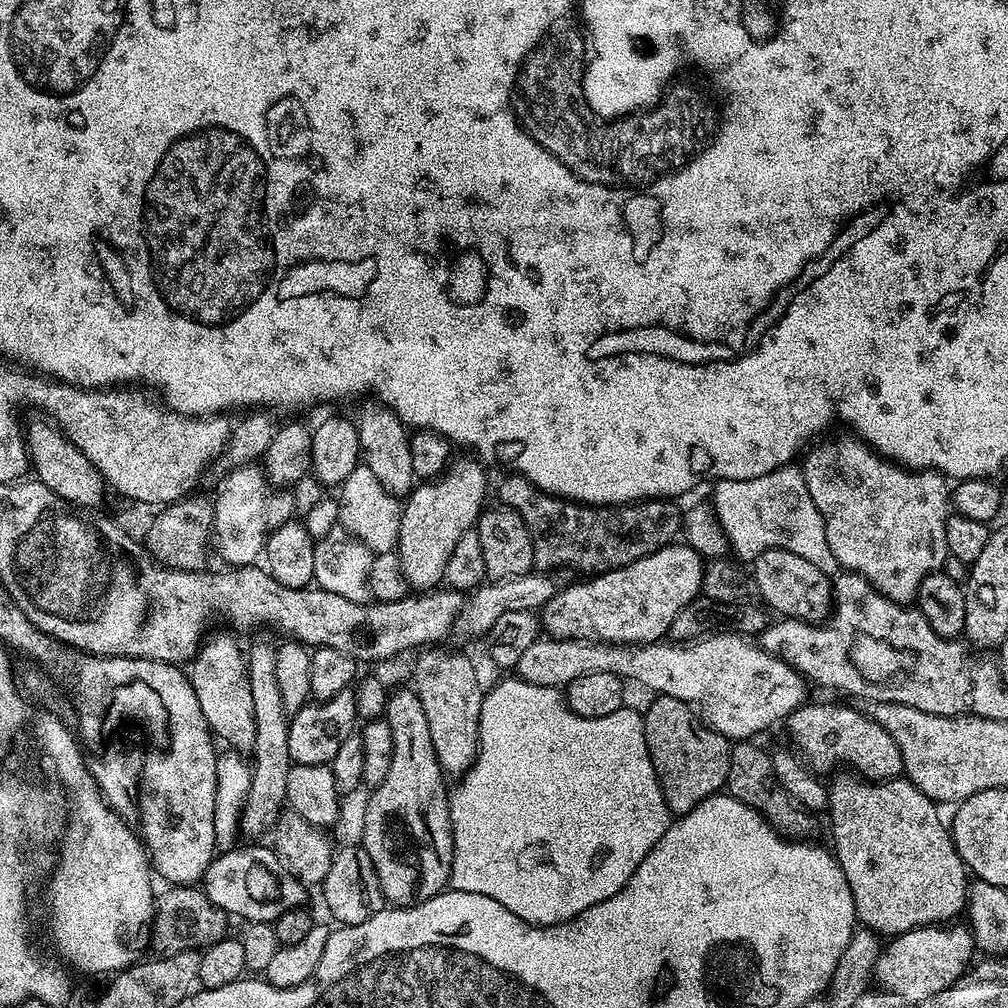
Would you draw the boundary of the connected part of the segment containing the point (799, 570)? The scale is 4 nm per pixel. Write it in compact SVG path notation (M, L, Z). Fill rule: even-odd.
M767 548L764 552L756 553L750 564L750 575L756 582L759 599L773 613L780 612L776 614L781 617L820 622L833 611L832 580L829 573L823 572L806 558L798 558L798 554L781 548Z

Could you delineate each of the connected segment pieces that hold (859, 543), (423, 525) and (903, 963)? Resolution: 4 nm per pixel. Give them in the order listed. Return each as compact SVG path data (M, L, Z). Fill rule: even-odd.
M847 435L841 440L813 443L807 449L808 457L807 452L803 457L804 481L810 490L810 498L814 498L814 506L818 506L824 519L826 542L830 542L830 551L841 569L857 572L895 604L911 605L916 599L916 591L922 586L922 578L930 572L941 571L950 558L946 546L946 522L950 515L949 481L935 470L909 470L885 460L863 440Z
M453 459L438 478L420 482L408 493L402 504L400 514L400 533L395 546L395 553L400 558L400 572L404 575L407 587L412 590L432 590L443 581L446 562L450 562L450 554L462 534L473 531L480 513L485 507L484 495L489 495L488 476L484 473L485 465L479 459Z
M956 922L951 926L929 926L915 928L909 932L901 932L899 936L889 939L879 949L874 967L875 983L885 993L909 1000L914 1006L930 994L938 994L938 990L949 988L959 976L963 976L969 967L974 945L972 933L963 923ZM953 927L953 928L952 928ZM964 927L964 928L963 928ZM901 996L901 997L900 997Z

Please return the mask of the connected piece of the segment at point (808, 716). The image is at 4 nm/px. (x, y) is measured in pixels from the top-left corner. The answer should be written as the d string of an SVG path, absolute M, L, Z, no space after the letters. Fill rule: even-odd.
M809 702L801 703L800 707L795 708L795 710L793 712L791 712L791 714L788 716L788 719L786 721L786 727L788 727L789 738L792 739L794 743L796 743L796 745L794 745L795 751L797 753L799 753L799 755L801 757L803 757L803 759L807 763L808 767L811 768L813 772L815 772L817 774L824 774L823 772L832 772L833 771L832 773L835 773L837 770L840 770L840 769L835 770L835 768L840 768L843 766L843 764L845 764L845 766L848 767L845 769L851 770L853 773L859 774L861 777L863 777L863 779L865 779L869 782L879 782L881 780L895 780L895 779L897 779L897 777L899 777L901 775L901 773L903 773L904 763L902 762L902 750L898 750L898 742L894 742L894 738L890 738L890 734L886 734L886 730L882 730L882 726L878 726L878 722L874 722L872 720L871 716L865 714L863 711L861 711L861 709L860 709L860 712L861 712L860 713L859 710L856 708L847 708L847 706L844 704L808 704L808 703Z

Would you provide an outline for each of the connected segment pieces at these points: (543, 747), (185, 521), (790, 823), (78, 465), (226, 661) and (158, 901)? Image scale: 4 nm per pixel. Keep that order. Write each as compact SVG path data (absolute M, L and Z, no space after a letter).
M519 678L504 680L485 691L482 710L480 711L480 749L476 751L476 761L472 767L455 781L456 789L451 789L448 798L448 813L452 823L452 879L451 887L457 892L482 894L494 898L506 910L510 910L525 924L547 926L563 924L582 910L618 894L628 884L628 879L638 870L646 854L659 842L668 829L670 813L660 783L646 746L644 718L631 706L618 709L614 714L602 718L582 718L568 709L561 689L534 686Z
M189 494L183 500L161 507L148 524L148 533L142 536L147 555L155 563L172 570L197 573L205 567L210 556L210 529L214 518L214 504L204 496Z
M747 740L732 744L726 792L738 802L760 813L768 821L769 826L781 836L793 842L808 842L813 839L817 817L797 806L794 798L786 794L786 790L776 781L771 755L767 751L764 753L756 742Z
M36 419L40 420L32 420L26 424L26 447L28 459L34 467L35 479L74 508L99 509L99 504L104 500L104 492L106 493L106 485L100 477L100 471L88 461L86 454L82 454L82 450L78 450L68 441L67 435L57 428L51 419Z
M220 632L217 636L209 635L201 643L197 653L190 661L190 679L194 694L197 695L198 705L201 707L202 716L208 724L211 735L217 741L225 740L227 747L233 752L241 754L251 753L256 737L256 723L254 722L254 694L250 694L250 682L248 681L248 666L246 652L232 636Z
M168 886L165 892L155 897L154 915L150 925L150 948L153 948L157 957L173 956L179 952L189 950L203 950L209 948L214 942L225 939L229 935L228 923L230 917L218 906L214 906L214 902L210 902L210 898L196 886Z

